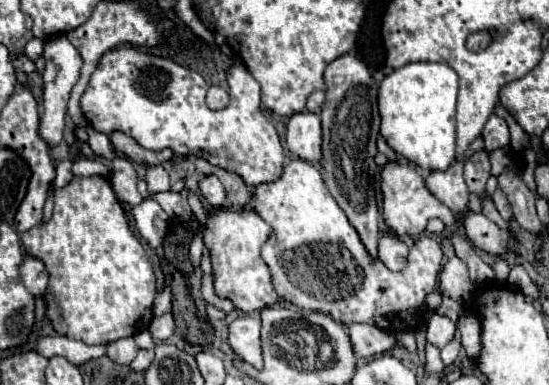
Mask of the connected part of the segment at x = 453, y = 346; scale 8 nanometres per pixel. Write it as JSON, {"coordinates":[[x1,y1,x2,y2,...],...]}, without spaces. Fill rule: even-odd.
{"coordinates":[[457,325,454,339,450,341,444,349,442,349,442,361,446,363,446,365,452,365,452,362,454,362,456,357,459,355,459,350,461,347,461,333]]}

